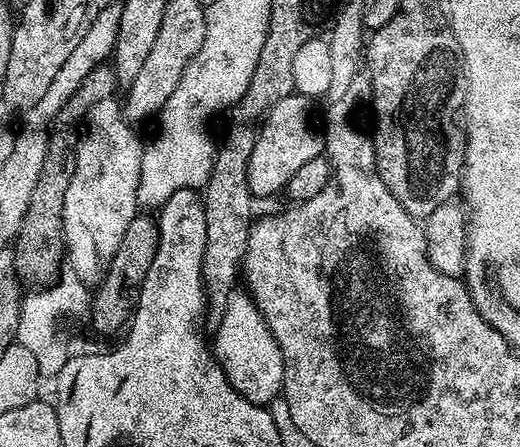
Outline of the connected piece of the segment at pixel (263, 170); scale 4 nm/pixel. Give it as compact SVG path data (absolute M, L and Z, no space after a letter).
M294 91L286 99L278 99L278 103L268 109L259 126L254 152L248 164L248 186L257 198L272 197L279 189L281 192L287 186L290 175L295 175L306 163L310 163L310 159L323 154L323 136L312 130L304 104L305 98Z

